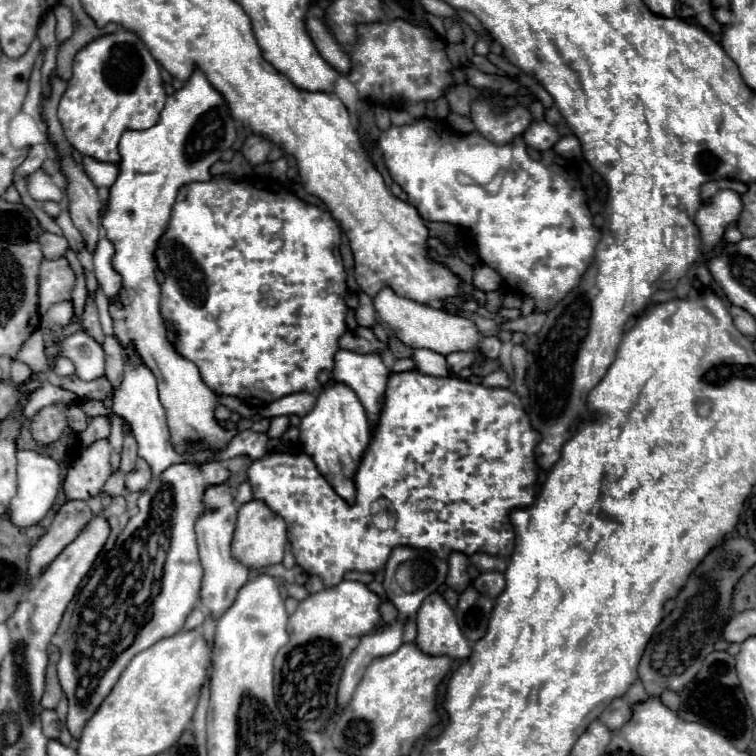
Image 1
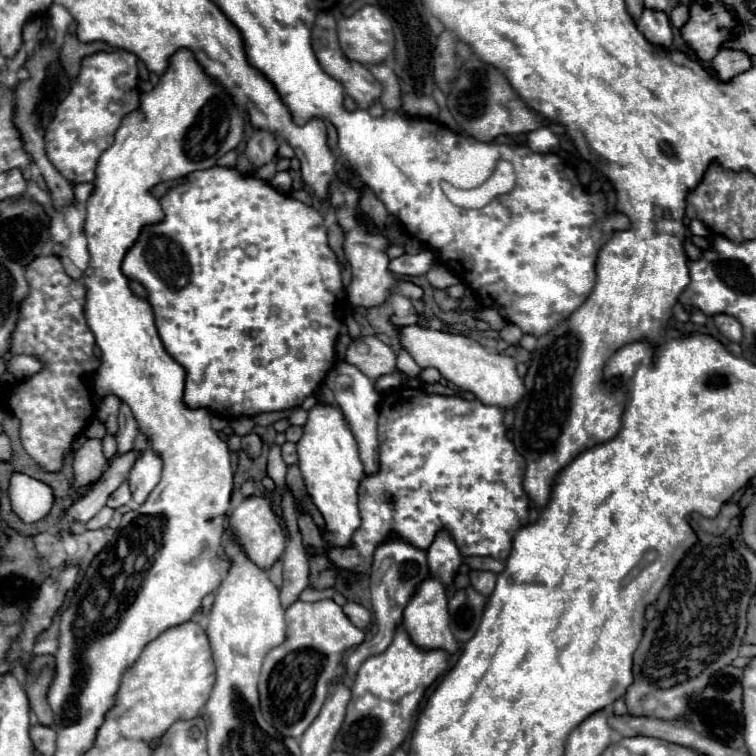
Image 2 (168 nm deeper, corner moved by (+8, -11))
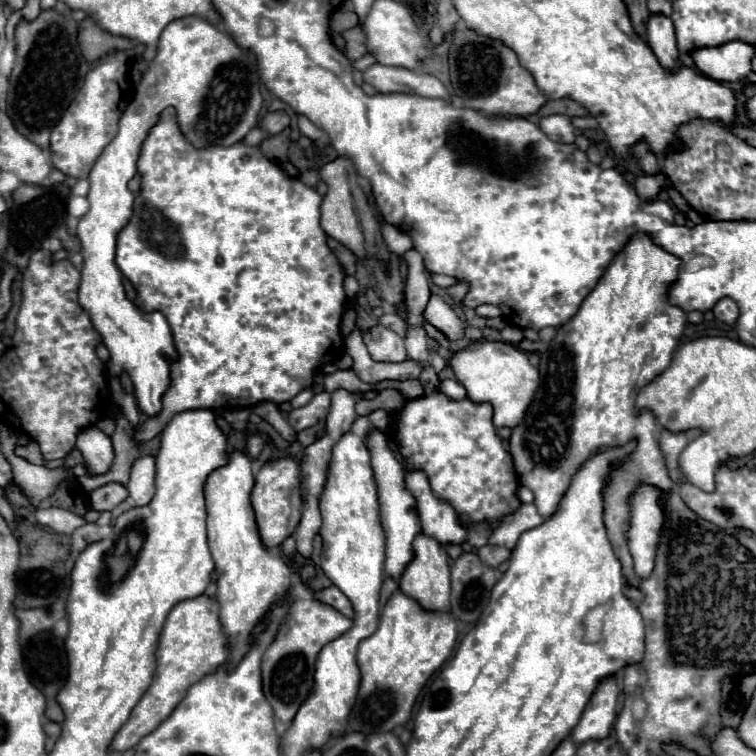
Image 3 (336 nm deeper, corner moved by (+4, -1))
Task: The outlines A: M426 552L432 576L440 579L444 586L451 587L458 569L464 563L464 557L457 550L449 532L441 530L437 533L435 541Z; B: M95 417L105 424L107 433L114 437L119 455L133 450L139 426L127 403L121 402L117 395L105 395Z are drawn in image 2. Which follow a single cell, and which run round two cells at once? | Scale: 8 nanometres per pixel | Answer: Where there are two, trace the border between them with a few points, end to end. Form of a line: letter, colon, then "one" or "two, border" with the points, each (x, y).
A: one
B: two, border (122, 402), (118, 408), (117, 427), (112, 436)

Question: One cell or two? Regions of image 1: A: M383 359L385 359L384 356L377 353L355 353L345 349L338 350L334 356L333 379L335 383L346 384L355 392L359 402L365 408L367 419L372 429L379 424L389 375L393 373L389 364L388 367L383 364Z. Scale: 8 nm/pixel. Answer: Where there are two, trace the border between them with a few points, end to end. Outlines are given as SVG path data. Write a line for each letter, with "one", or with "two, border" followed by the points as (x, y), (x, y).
A: one

